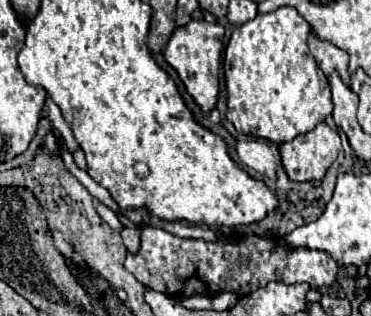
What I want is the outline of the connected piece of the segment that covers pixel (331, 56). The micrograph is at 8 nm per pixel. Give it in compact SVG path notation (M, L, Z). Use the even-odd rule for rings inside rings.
M314 31L310 35L310 39L308 39L308 45L310 45L310 53L314 55L316 63L320 65L320 69L326 75L330 75L330 71L336 69L336 71L340 71L344 83L348 83L348 79L350 79L348 71L346 71L348 69L348 55L342 49L338 49L336 45L332 45L328 41L318 39Z

